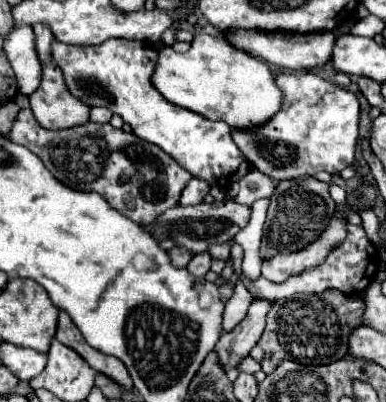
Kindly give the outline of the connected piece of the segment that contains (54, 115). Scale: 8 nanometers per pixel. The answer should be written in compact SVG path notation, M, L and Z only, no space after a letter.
M34 25L34 35L36 35L36 53L42 63L42 81L40 87L30 95L30 107L36 117L36 121L46 127L46 129L66 129L66 127L76 127L88 121L90 107L86 103L80 103L72 93L68 91L64 83L64 75L60 75L60 69L52 63L52 41L54 35L46 25Z

